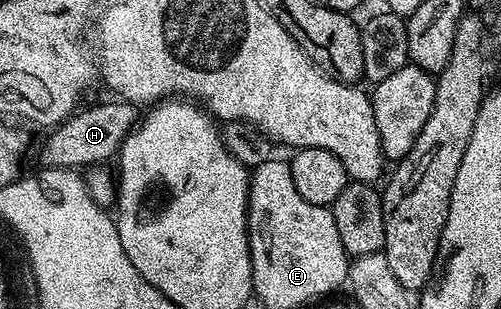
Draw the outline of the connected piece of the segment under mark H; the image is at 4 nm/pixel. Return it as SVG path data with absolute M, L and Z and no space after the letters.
M125 101L114 102L118 103L98 103L95 107L83 106L75 110L69 119L53 128L38 151L41 166L89 169L97 165L109 164L121 151L127 137L134 132L140 122L140 111L135 104Z

